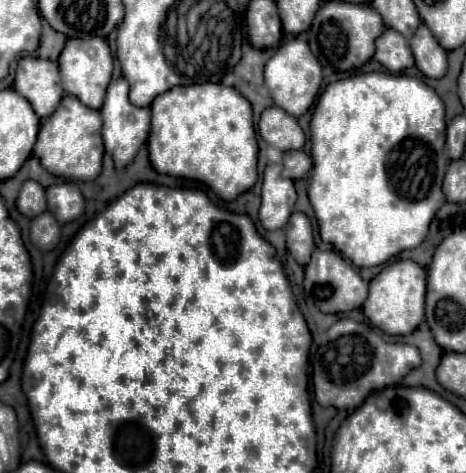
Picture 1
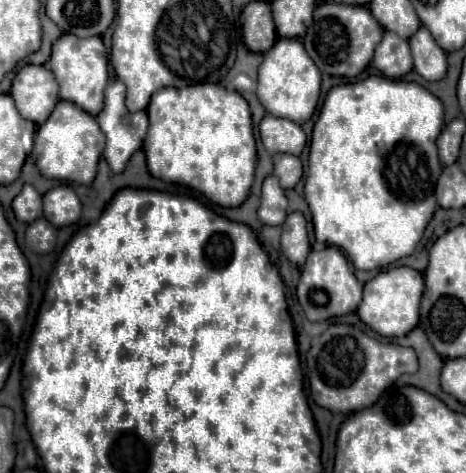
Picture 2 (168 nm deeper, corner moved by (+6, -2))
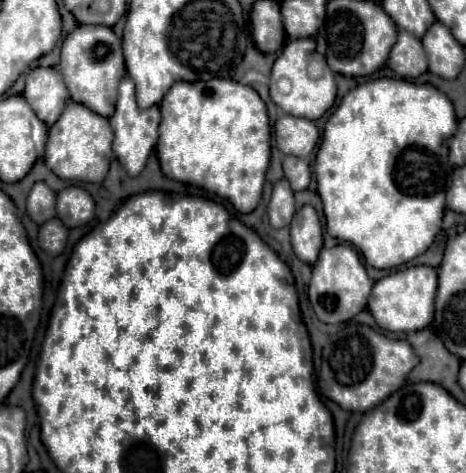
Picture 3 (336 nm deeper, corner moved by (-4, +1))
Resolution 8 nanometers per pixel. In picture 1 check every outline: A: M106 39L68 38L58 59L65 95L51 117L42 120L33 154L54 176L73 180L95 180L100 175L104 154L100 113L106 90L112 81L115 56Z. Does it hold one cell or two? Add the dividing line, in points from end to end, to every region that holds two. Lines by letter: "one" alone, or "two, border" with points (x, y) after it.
A: two, border (65, 94), (74, 95), (83, 104), (99, 111)

